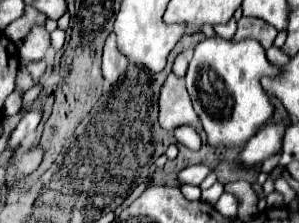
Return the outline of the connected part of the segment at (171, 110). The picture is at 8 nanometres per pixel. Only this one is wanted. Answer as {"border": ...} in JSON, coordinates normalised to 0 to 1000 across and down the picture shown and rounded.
{"border":[[[569,327],[542,408],[535,408],[535,561],[562,587],[582,587],[609,561],[662,552],[662,516],[635,471],[615,345]]]}

